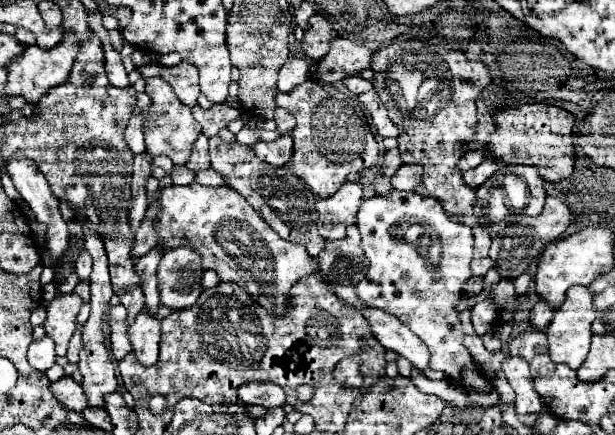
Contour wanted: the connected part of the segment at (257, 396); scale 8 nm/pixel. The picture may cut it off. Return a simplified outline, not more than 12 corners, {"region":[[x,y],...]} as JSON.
{"region":[[269,381],[245,383],[237,389],[245,405],[281,407],[285,393]]}

